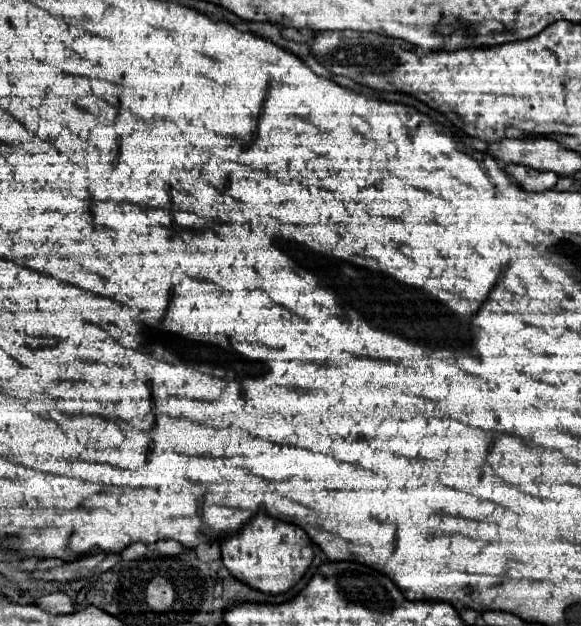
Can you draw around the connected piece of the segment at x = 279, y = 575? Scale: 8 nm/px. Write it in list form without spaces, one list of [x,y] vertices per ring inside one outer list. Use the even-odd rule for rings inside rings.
[[[255,516],[237,536],[225,538],[221,542],[223,564],[243,584],[263,592],[263,594],[285,594],[291,590],[307,572],[313,560],[313,548],[309,536],[295,524],[275,520],[269,516]]]

